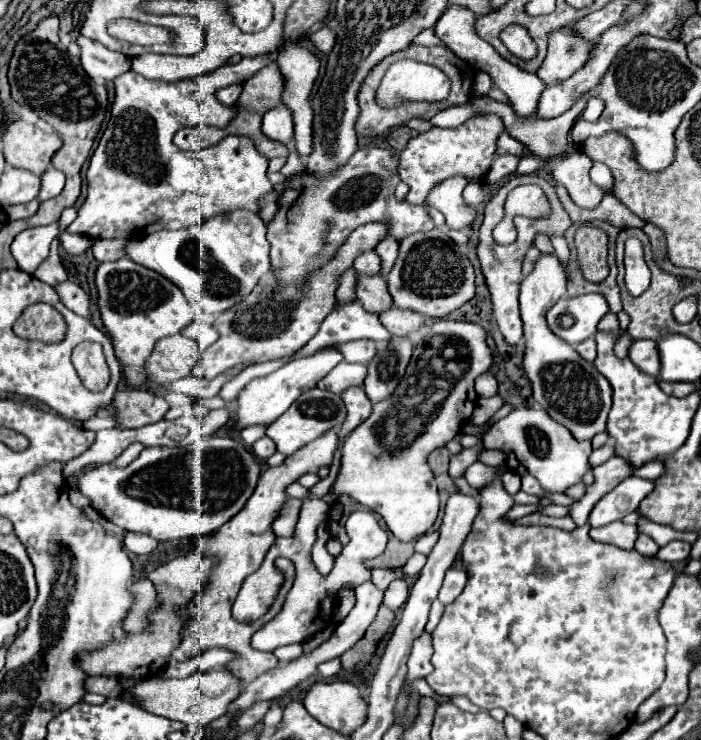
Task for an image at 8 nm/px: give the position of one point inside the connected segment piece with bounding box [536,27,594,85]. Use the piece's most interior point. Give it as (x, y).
(566, 54)

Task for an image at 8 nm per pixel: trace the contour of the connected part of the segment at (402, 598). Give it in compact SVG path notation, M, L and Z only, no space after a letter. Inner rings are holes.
M396 579L390 583L390 587L386 589L386 595L384 595L384 603L390 607L390 609L400 609L408 599L408 585L404 579Z

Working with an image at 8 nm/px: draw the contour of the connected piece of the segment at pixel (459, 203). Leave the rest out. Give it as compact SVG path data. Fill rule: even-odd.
M452 177L436 185L428 195L426 205L438 209L448 223L448 229L470 229L476 219L476 209L468 207L462 199L462 191L468 185L464 177Z

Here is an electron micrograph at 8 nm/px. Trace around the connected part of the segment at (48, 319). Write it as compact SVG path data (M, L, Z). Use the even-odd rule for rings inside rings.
M34 303L14 323L14 333L24 339L42 343L59 342L65 338L66 323L62 313L48 303Z

